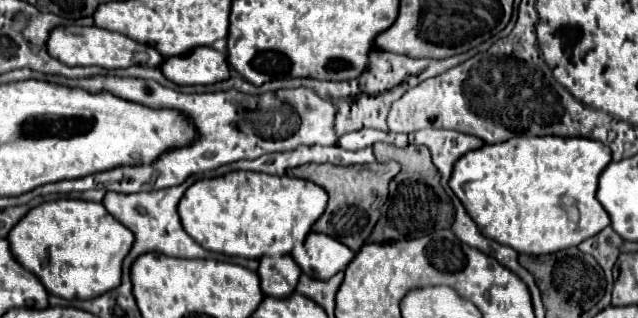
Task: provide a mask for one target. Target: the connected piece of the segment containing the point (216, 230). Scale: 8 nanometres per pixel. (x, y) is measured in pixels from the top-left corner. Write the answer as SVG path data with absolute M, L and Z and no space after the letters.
M235 171L225 177L217 179L201 179L193 183L183 201L179 203L179 217L183 221L183 229L203 245L207 251L231 255L231 257L245 257L245 259L259 259L259 257L275 257L283 253L291 253L295 243L303 243L307 233L311 231L313 223L323 215L327 207L327 191L319 185L303 179L291 177L275 177L265 173L253 171Z

